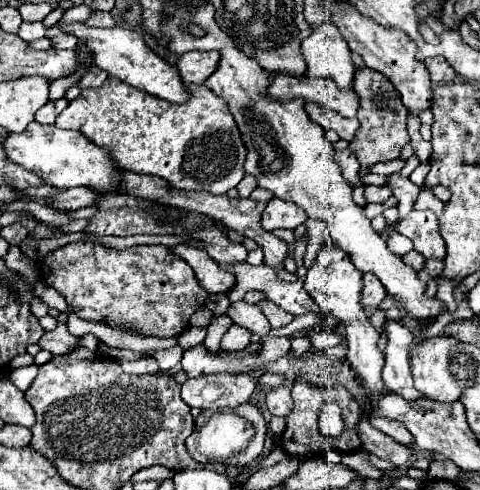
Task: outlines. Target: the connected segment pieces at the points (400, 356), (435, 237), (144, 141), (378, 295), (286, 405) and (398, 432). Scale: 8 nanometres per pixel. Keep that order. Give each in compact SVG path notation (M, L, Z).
M387 320L385 332L389 338L385 348L385 368L383 368L385 386L389 390L395 390L405 400L421 398L423 394L415 390L411 378L411 350L415 348L417 338L399 320Z
M431 210L425 212L409 212L405 218L399 220L397 232L413 240L415 250L423 254L425 258L439 258L445 260L447 250L443 246L443 238L439 234L439 224L437 216Z
M107 78L99 90L85 90L75 100L71 100L69 106L57 116L55 126L67 130L79 130L97 146L107 148L111 160L121 170L165 178L173 188L179 190L227 194L227 190L235 188L245 176L243 162L247 150L243 146L241 132L235 126L235 120L227 110L227 104L219 96L215 96L207 86L193 84L191 92L193 92L191 100L179 106L179 104L159 100L151 94L145 94L117 78Z
M365 274L363 276L363 292L361 292L363 306L377 308L383 298L385 298L385 290L383 290L383 284L379 282L379 278L375 278L373 274Z
M277 388L277 390L271 390L265 398L265 404L269 408L271 414L275 416L287 416L293 408L293 400L291 400L291 394L289 394L289 388Z
M371 418L371 424L373 424L377 430L389 434L389 436L391 436L395 442L399 442L399 444L409 446L409 444L413 442L413 436L409 434L409 430L403 428L403 426L401 426L399 422L395 422L395 420L389 420L389 418Z

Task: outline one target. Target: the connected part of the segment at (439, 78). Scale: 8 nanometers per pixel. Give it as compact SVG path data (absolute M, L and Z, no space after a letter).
M443 58L425 60L425 68L429 70L433 84L451 84L455 80L455 72L445 64Z

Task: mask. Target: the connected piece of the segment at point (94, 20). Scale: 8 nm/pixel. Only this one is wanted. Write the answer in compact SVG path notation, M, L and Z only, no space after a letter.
M93 12L85 24L93 28L115 28L117 26L111 12Z

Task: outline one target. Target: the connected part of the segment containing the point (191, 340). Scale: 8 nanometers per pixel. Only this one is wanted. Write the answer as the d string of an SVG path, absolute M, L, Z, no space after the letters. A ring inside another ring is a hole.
M187 328L183 334L179 334L179 342L181 342L181 346L201 344L205 334L207 334L207 328Z

